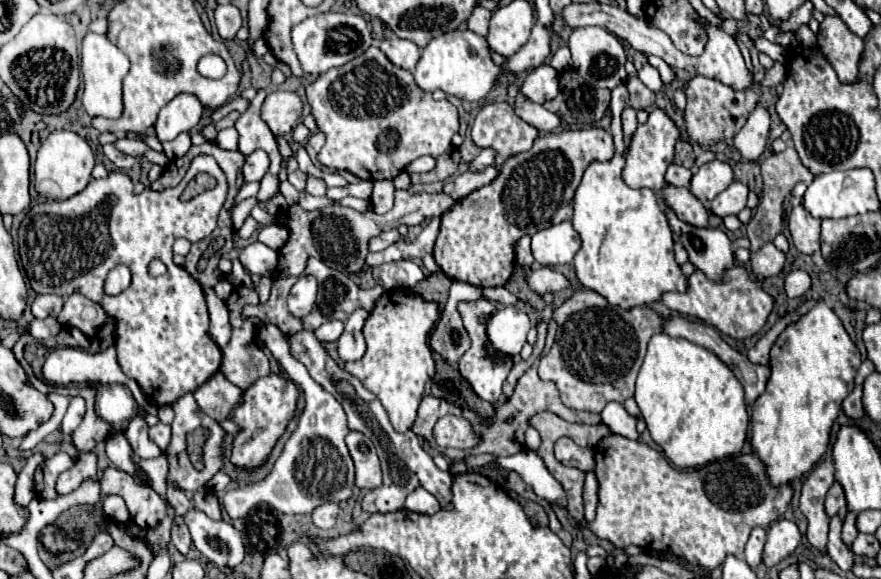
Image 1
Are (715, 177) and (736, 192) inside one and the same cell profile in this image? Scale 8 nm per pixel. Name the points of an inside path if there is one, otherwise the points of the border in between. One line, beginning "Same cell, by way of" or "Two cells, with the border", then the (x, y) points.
Two cells, with the border (706, 205), (710, 203), (710, 200), (718, 196), (720, 192), (726, 190), (735, 180)

